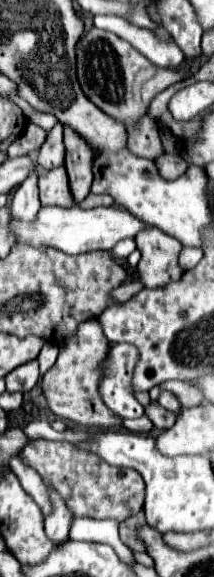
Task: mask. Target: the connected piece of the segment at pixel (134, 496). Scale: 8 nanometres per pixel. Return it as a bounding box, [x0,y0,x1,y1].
[19,440,145,522]

